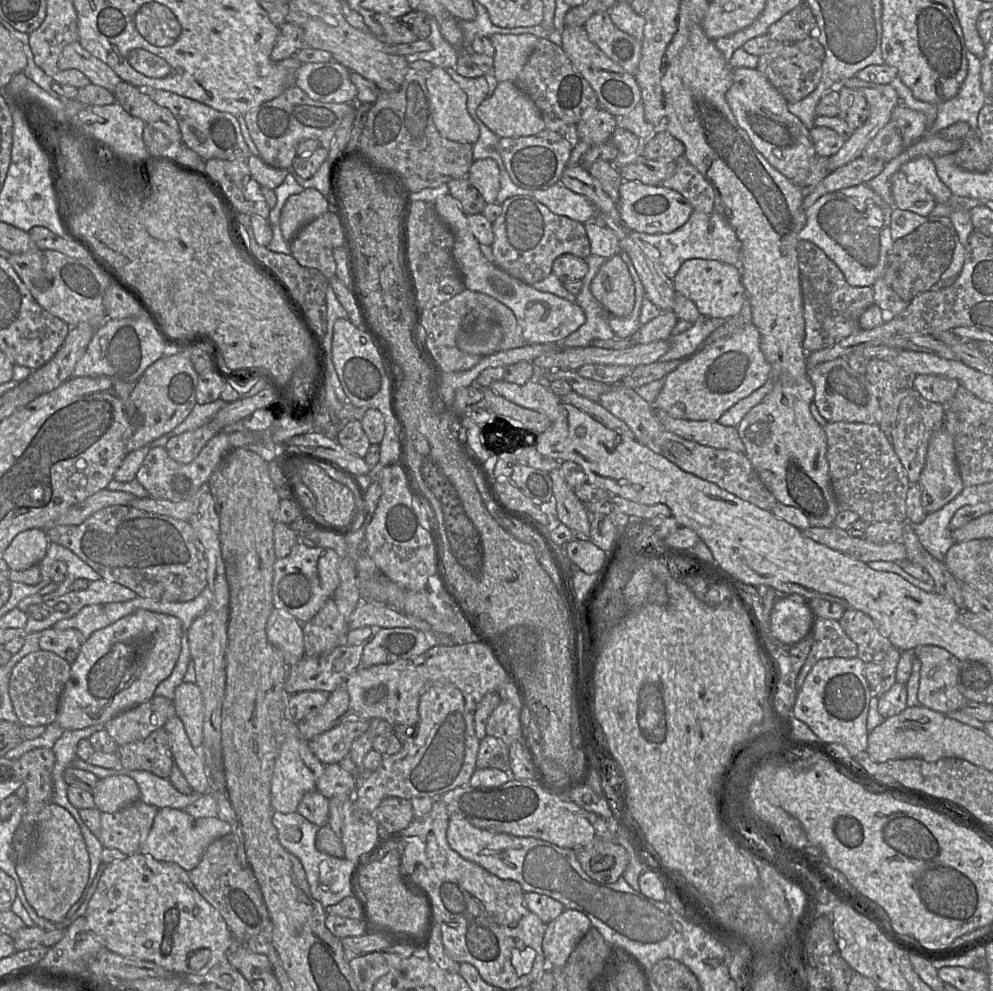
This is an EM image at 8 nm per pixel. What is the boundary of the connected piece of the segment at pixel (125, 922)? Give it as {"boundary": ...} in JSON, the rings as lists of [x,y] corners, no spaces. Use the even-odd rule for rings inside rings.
{"boundary":[[[140,852],[107,864],[84,916],[89,929],[109,951],[154,962],[176,975],[207,974],[219,959],[224,959],[232,944],[232,933],[225,920],[197,891],[188,872],[176,863],[159,861]],[[201,950],[210,951],[209,961],[200,970],[191,969],[189,959]]]}

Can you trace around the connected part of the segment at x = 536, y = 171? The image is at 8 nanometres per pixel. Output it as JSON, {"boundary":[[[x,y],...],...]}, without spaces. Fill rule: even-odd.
{"boundary":[[[545,128],[532,136],[500,138],[498,152],[514,184],[529,190],[545,190],[560,178],[568,165],[573,147],[560,132]]]}

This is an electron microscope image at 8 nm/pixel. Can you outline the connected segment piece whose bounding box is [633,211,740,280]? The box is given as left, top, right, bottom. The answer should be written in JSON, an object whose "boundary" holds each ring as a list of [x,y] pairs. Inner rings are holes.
{"boundary":[[[693,211],[688,221],[671,233],[647,234],[633,231],[633,237],[647,242],[659,250],[662,271],[671,280],[683,262],[689,259],[717,260],[739,267],[740,241],[734,229],[716,211],[711,214]]]}

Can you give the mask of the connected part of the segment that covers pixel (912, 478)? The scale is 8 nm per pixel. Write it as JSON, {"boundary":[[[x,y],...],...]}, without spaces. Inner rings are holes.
{"boundary":[[[915,389],[910,391],[900,402],[897,423],[889,439],[911,484],[918,482],[926,464],[928,444],[932,435],[944,427],[945,408],[946,406],[940,403],[928,401]]]}

